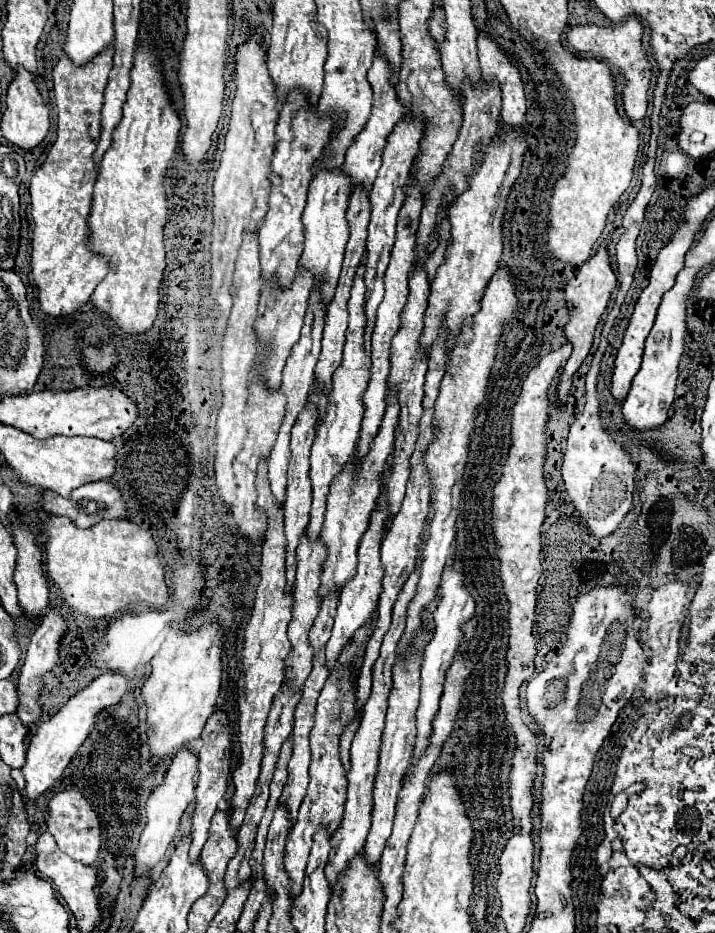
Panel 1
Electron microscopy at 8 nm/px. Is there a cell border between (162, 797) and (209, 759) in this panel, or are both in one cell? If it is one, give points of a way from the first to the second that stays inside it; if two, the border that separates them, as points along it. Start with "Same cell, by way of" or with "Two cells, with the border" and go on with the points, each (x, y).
Two cells, with the border (195, 800), (195, 788), (197, 785), (197, 778), (199, 778), (199, 759), (197, 754)

